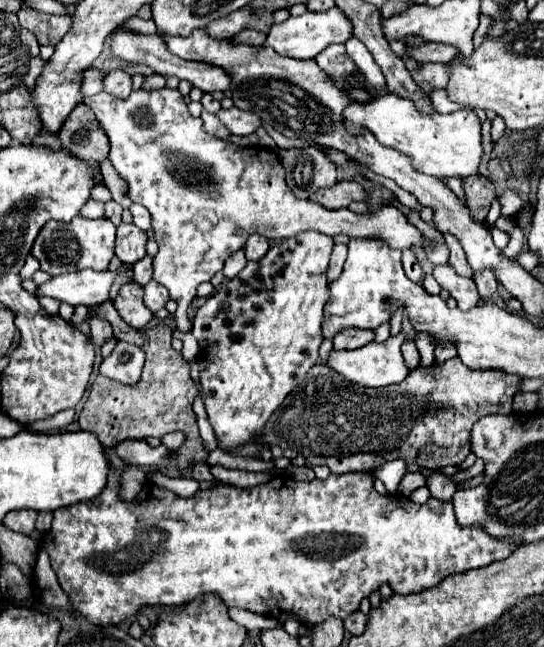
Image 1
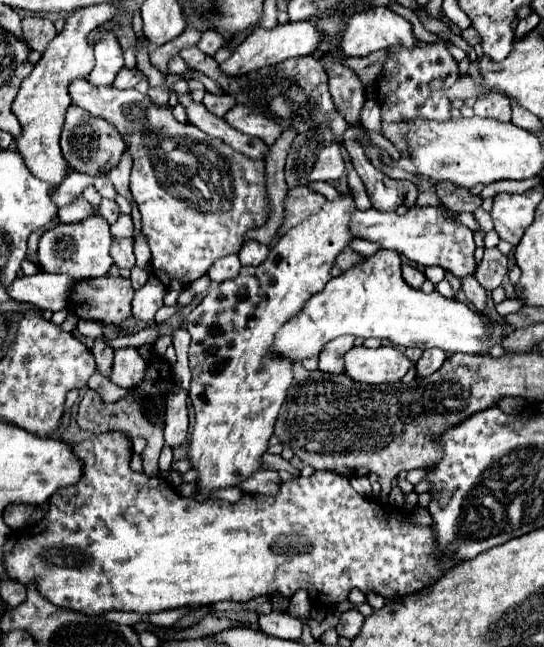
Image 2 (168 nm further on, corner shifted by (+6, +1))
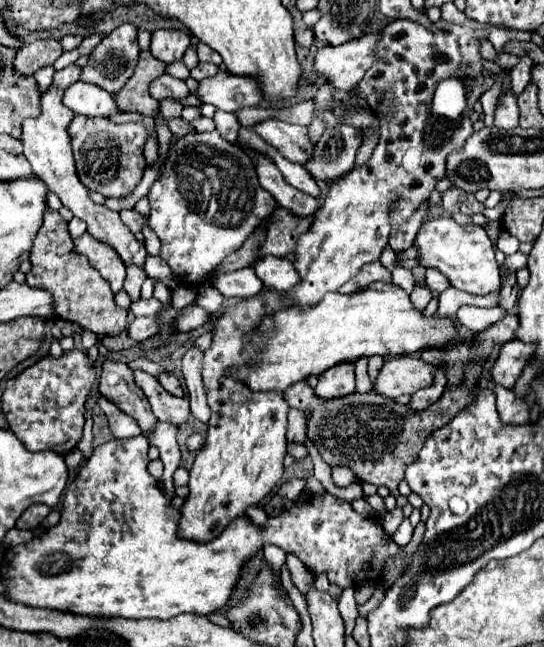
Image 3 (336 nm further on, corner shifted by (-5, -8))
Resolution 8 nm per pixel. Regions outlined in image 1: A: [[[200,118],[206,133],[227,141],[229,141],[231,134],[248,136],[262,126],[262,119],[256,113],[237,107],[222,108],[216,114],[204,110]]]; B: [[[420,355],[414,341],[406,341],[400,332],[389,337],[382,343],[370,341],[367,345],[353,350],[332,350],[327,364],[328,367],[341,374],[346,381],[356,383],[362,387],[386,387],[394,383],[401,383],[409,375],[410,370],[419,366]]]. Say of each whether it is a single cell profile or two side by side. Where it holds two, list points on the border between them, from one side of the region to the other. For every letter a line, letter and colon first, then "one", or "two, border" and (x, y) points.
A: two, border (216, 114), (215, 116), (232, 133)
B: two, border (405, 340), (400, 350), (409, 370)

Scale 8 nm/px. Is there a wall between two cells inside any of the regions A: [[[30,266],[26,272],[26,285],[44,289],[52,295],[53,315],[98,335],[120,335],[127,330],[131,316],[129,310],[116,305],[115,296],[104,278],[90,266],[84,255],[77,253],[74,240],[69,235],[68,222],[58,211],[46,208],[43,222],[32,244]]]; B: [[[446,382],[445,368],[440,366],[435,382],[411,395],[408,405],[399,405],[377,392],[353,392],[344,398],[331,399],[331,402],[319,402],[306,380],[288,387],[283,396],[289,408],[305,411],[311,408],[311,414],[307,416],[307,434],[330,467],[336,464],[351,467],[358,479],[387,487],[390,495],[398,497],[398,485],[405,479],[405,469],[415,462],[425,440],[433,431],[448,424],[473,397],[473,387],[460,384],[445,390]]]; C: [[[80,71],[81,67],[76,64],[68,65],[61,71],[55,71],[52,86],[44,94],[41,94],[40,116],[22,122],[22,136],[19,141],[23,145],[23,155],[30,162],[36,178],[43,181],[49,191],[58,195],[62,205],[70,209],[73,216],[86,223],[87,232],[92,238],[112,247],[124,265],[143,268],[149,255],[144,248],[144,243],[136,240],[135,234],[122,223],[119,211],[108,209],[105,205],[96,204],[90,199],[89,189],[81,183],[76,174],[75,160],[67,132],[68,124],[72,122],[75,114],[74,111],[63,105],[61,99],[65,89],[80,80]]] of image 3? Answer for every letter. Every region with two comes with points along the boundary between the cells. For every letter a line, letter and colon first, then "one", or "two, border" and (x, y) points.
A: one
B: two, border (445, 390), (438, 399), (421, 411), (414, 413), (407, 405)
C: one

